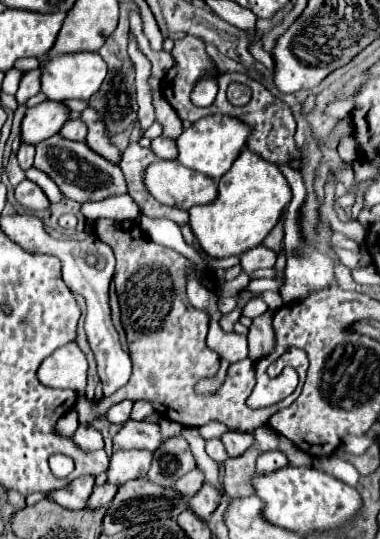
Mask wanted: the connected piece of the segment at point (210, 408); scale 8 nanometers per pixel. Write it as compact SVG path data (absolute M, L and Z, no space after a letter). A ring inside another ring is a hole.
M96 220L96 236L106 242L116 256L116 292L122 308L122 324L128 338L128 348L132 358L132 372L128 384L118 390L114 396L101 398L90 402L84 396L78 398L76 412L80 424L88 424L95 419L104 417L106 410L114 402L123 400L148 400L154 410L158 410L168 420L174 420L182 426L202 426L210 420L224 422L230 430L250 432L262 426L272 414L290 406L300 396L308 370L308 357L304 350L290 348L282 358L278 358L270 368L268 376L276 378L282 368L292 366L300 377L300 384L296 392L276 406L252 410L246 406L246 398L254 390L254 362L250 358L231 364L231 371L227 371L224 384L214 394L196 394L194 386L202 378L212 378L218 372L218 356L216 352L206 348L206 334L210 316L204 310L194 308L186 296L186 272L192 270L196 278L212 292L218 286L216 276L206 274L190 264L190 260L172 248L160 246L152 242L136 224L130 222L116 222L116 220ZM302 356L302 358L300 358ZM300 358L300 362L298 362ZM168 412L176 414L168 414Z

